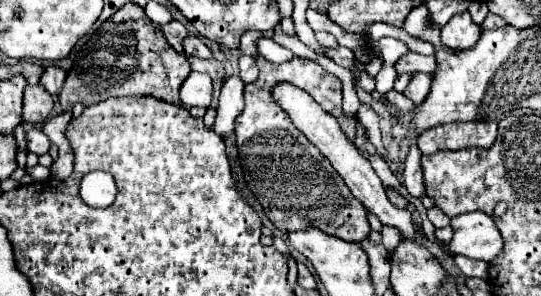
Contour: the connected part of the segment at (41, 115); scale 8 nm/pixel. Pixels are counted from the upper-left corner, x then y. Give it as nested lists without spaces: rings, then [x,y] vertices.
[[[42,84],[26,86],[24,90],[24,122],[26,124],[42,124],[50,118],[54,108],[52,96],[42,88]]]

